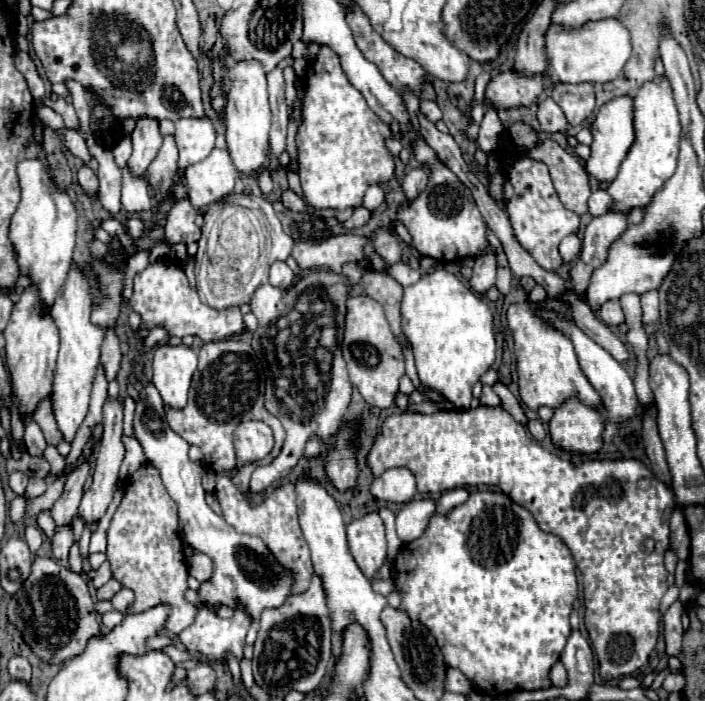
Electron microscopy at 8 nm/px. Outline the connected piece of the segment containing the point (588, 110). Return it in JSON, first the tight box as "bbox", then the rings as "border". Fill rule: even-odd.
{"bbox":[552,84,594,126],"border":[[[556,84],[552,100],[564,110],[570,126],[580,126],[594,112],[592,84]]]}

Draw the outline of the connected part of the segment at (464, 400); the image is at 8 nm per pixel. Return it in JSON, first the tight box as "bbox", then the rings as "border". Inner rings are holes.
{"bbox":[402,268,494,408],"border":[[[442,268],[424,274],[416,284],[406,286],[404,293],[402,326],[412,344],[422,384],[438,390],[456,408],[470,408],[472,386],[494,364],[494,322],[488,304]]]}

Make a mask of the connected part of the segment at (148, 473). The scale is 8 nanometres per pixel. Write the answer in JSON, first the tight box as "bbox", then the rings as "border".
{"bbox":[106,466,198,634],"border":[[[140,466],[124,482],[124,496],[110,520],[106,538],[106,556],[112,566],[112,576],[136,594],[136,602],[128,612],[140,612],[148,610],[148,606],[156,606],[156,602],[168,602],[174,606],[168,630],[172,634],[180,634],[188,628],[196,620],[198,606],[184,598],[188,590],[188,566],[184,566],[182,540],[178,534],[178,504],[166,492],[160,472],[154,466]]]}

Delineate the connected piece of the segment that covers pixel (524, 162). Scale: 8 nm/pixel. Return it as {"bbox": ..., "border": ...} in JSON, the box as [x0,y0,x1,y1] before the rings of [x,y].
{"bbox":[504,158,580,270],"border":[[[528,158],[514,160],[512,166],[504,168],[504,174],[514,186],[514,198],[510,198],[506,204],[514,236],[518,238],[520,246],[536,260],[538,266],[542,266],[544,270],[558,270],[562,266],[558,244],[564,236],[578,232],[580,216],[564,208],[552,186],[548,166],[544,166],[542,162],[534,162]]]}

